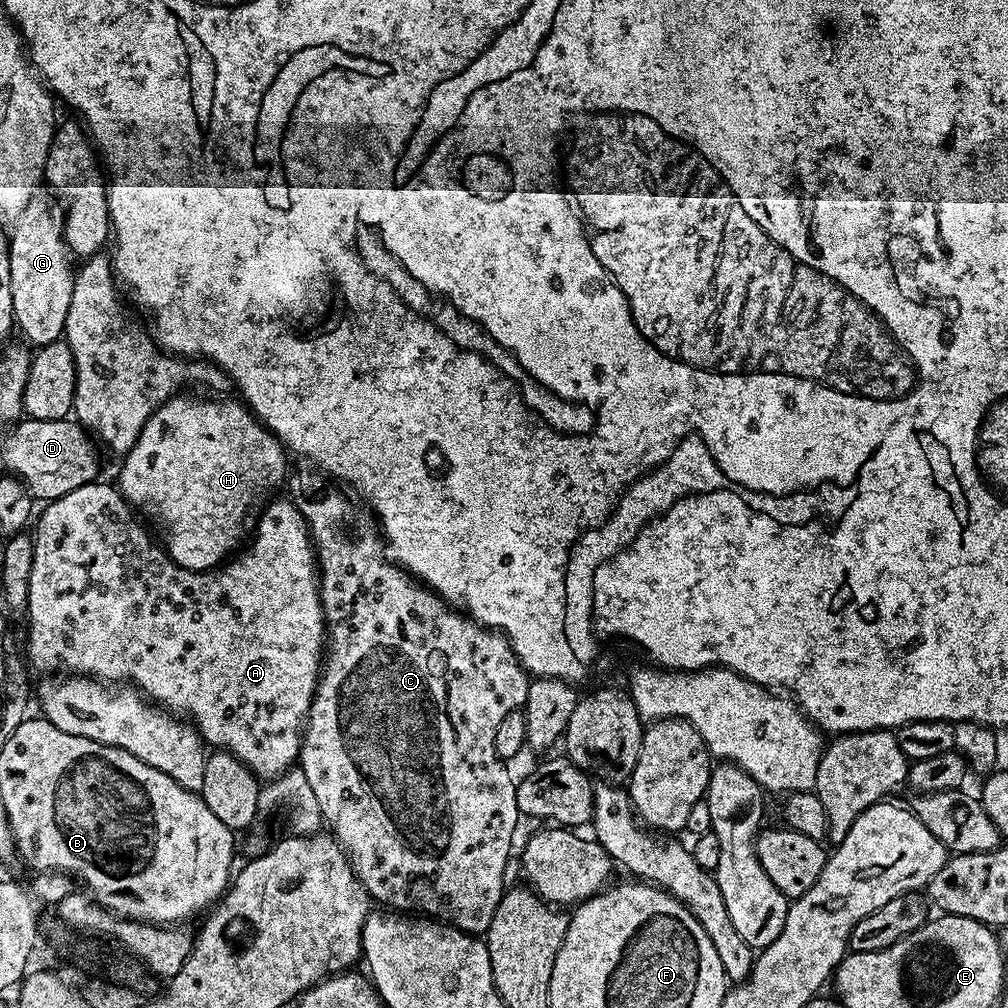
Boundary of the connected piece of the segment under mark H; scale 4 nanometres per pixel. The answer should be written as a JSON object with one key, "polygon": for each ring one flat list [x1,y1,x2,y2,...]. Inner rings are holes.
{"polygon":[[177,394,173,396,172,399,165,402,162,407,157,408,155,414,148,419,146,426,142,430,142,434,138,436,138,442,136,442,131,451,123,457,124,465,120,468,118,487,120,489,120,495,132,505,137,513,143,514,143,512,145,512,145,514,160,527,160,532,164,535,164,540,162,539,163,547,173,562,181,564,186,570,207,572,215,569,217,566,223,565,225,561,253,535,262,509,273,499,274,493,272,493,272,491,284,480,284,471,288,468,289,457,286,455,286,449,284,445,281,444,280,439,276,437,270,429,264,427,264,425,257,420,256,415,252,413,252,409,239,399,236,399,237,401,228,400,232,398,199,400,196,396,184,395,185,394]]}

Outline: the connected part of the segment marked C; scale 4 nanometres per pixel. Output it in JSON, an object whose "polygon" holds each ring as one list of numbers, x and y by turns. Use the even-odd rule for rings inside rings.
{"polygon":[[308,488,294,496,295,506,308,524,308,535,312,537,314,545,320,582,320,604,324,607,327,636,326,655,322,660,320,679,316,682,316,697,312,699,300,741,298,768,305,772,310,788,318,798,327,831,344,849,349,868,375,903,377,900,388,907,385,909,400,914,423,914,451,924,460,932,484,934,506,891,504,871,508,868,508,855,512,852,516,823,521,823,522,820,516,797,517,781,512,780,508,773,509,765,497,756,494,738,498,734,502,718,523,709,530,676,516,659,516,651,505,635,476,623,389,559,386,555,386,541,375,515,363,503,355,504,347,496,349,493,344,492,339,492,336,488]]}

